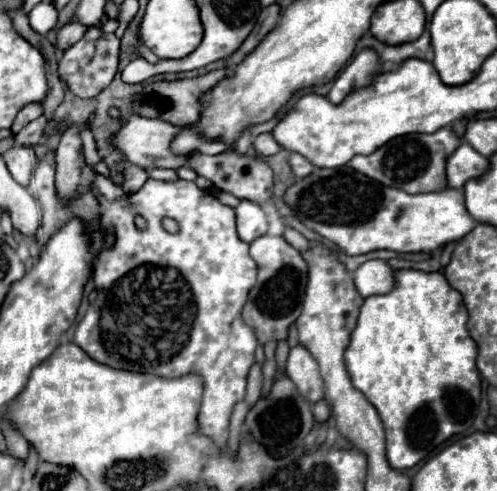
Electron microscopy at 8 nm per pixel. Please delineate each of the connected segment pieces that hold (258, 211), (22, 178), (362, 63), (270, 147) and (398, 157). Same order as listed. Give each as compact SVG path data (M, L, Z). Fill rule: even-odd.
M241 200L241 204L235 208L235 214L237 232L243 242L253 242L257 236L267 234L267 214L259 204L251 200Z
M15 146L15 148L9 148L3 156L9 172L13 174L13 178L21 184L21 186L27 186L29 184L29 178L33 174L33 168L37 166L37 156L35 156L35 150L33 148L21 148L21 146Z
M361 50L341 72L339 76L335 78L333 82L333 88L331 92L327 94L327 98L333 102L333 104L339 104L351 90L355 88L361 88L361 86L367 86L377 68L381 66L377 54L373 50Z
M259 134L253 144L255 144L255 150L263 156L273 156L281 150L281 146L273 140L273 134Z
M441 128L433 134L407 134L389 140L385 146L375 150L369 156L355 156L351 158L351 168L377 180L383 186L399 188L409 194L419 192L435 192L447 186L445 182L445 160L447 156L459 146L459 138L453 134L451 128Z

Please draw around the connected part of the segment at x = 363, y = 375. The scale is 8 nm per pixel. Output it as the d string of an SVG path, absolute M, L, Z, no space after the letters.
M399 270L395 288L389 294L365 298L357 328L345 352L345 362L353 386L357 386L379 412L387 434L387 460L395 470L413 468L451 436L465 432L473 424L471 418L481 400L481 380L475 358L477 346L467 332L467 310L461 294L447 284L443 274Z

